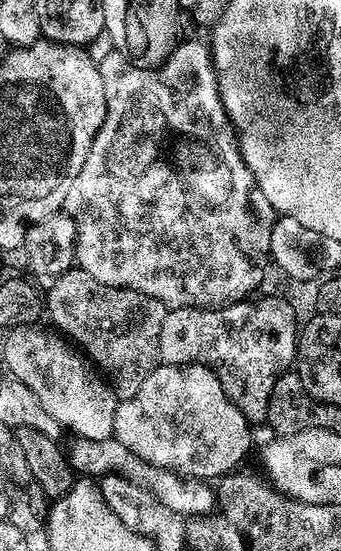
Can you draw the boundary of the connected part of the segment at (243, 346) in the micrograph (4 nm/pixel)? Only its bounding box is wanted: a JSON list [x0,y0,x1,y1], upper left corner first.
[158,296,300,425]

